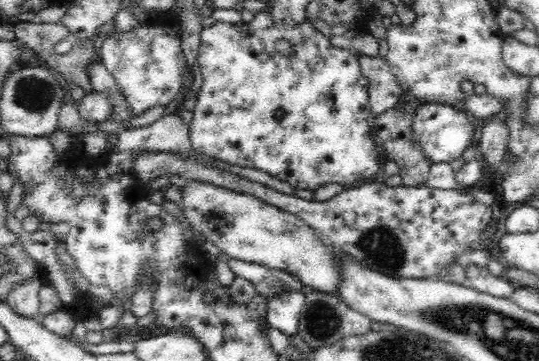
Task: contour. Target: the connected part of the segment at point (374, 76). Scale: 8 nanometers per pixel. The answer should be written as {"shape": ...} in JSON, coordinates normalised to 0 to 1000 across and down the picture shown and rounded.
{"shape":[[[666,150],[662,177],[666,177],[670,205],[685,230],[686,321],[681,332],[688,349],[692,327],[699,324],[703,313],[740,288],[748,255],[712,161],[701,152],[685,158]]]}

